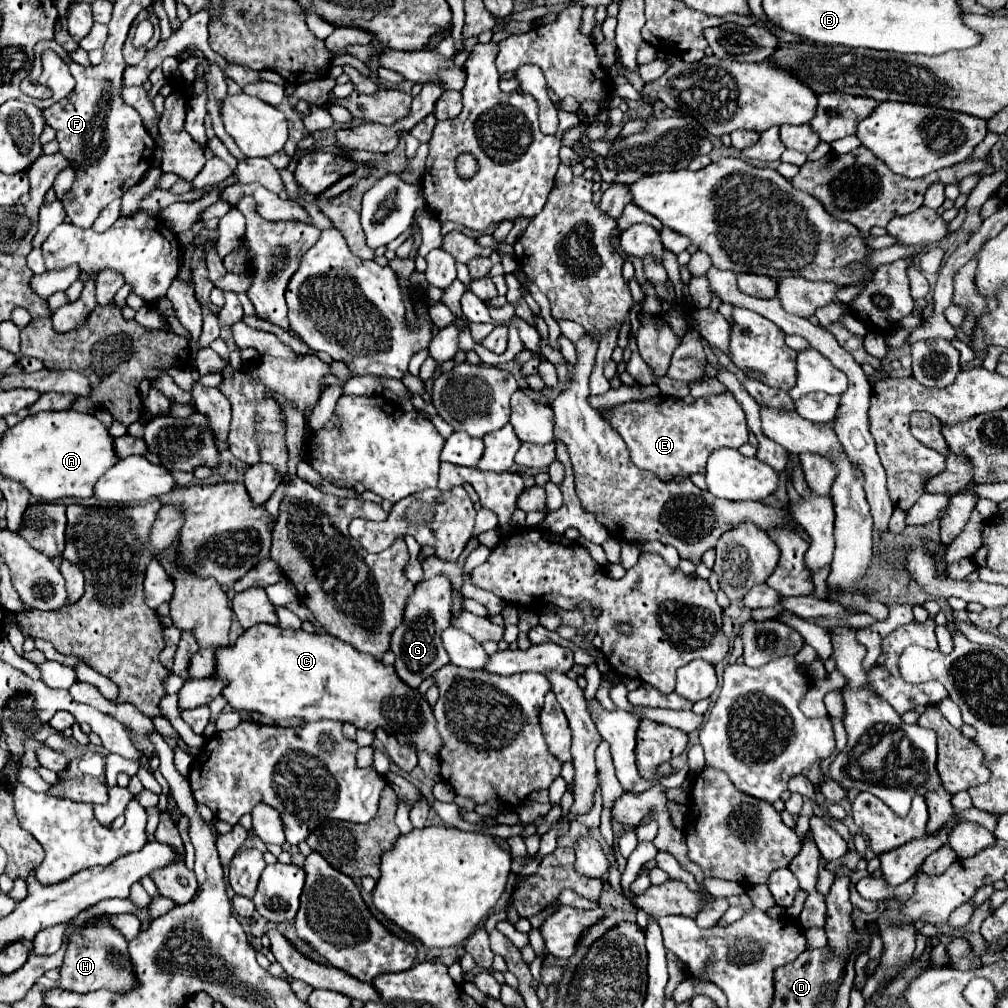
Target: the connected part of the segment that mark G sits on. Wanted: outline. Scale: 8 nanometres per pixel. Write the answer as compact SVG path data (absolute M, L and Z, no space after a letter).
M436 576L416 584L414 592L406 600L404 620L394 628L390 638L390 650L396 654L394 668L398 676L412 688L418 688L430 674L450 662L440 634L450 626L450 604L452 604L452 582L446 576Z

